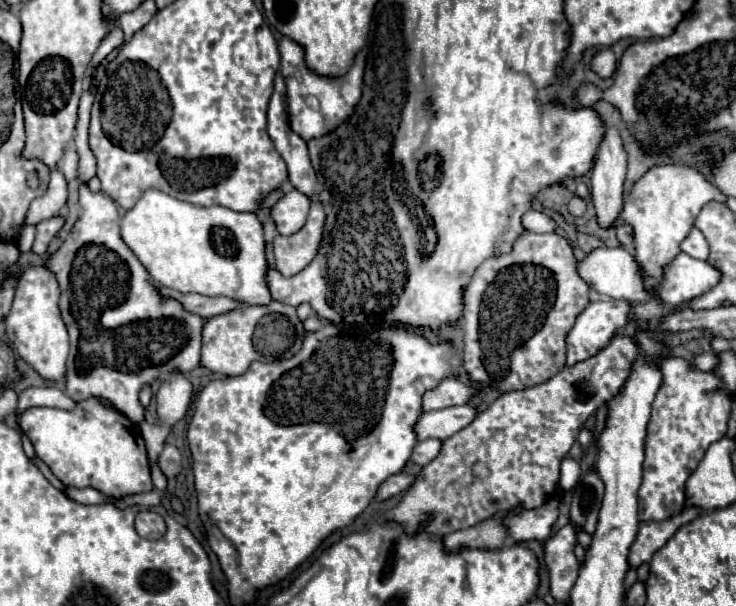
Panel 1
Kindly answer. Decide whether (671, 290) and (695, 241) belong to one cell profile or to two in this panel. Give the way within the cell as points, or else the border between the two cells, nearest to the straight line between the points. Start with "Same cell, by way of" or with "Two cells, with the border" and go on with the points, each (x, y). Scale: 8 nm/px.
Two cells, with the border (681, 251), (684, 251), (686, 254), (688, 254), (688, 256), (691, 256), (692, 258), (699, 258), (700, 260), (709, 259)

